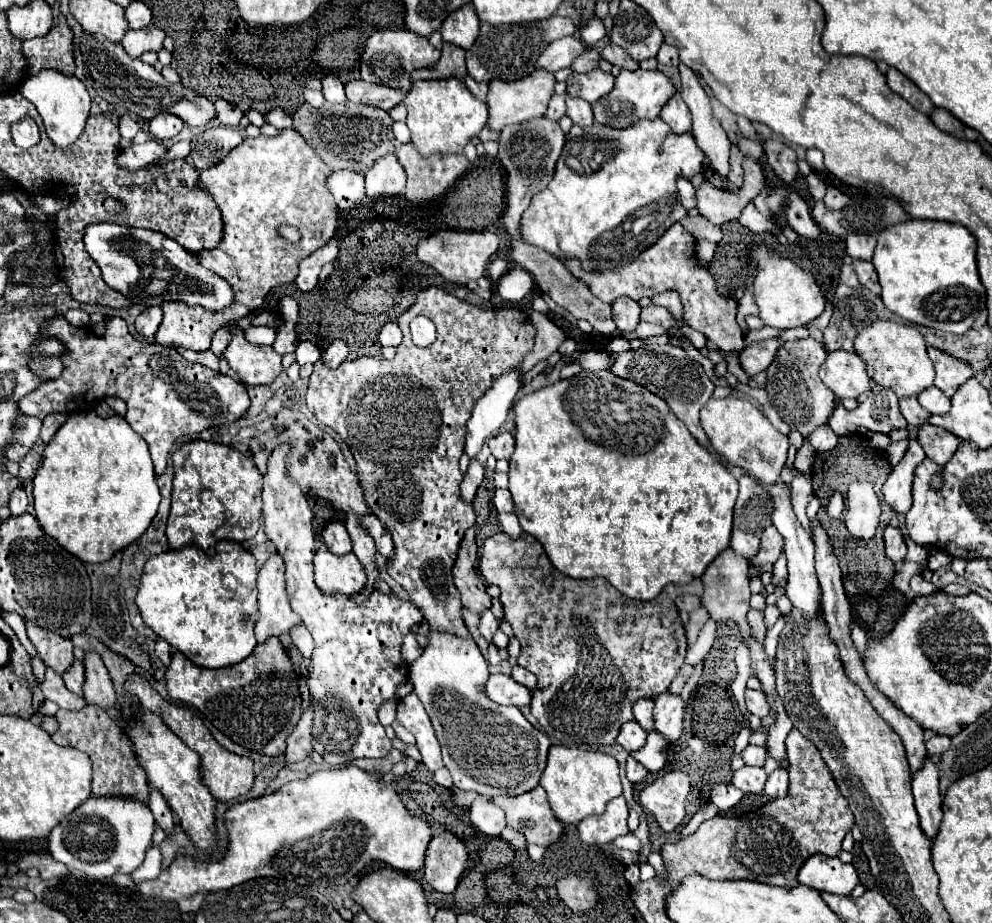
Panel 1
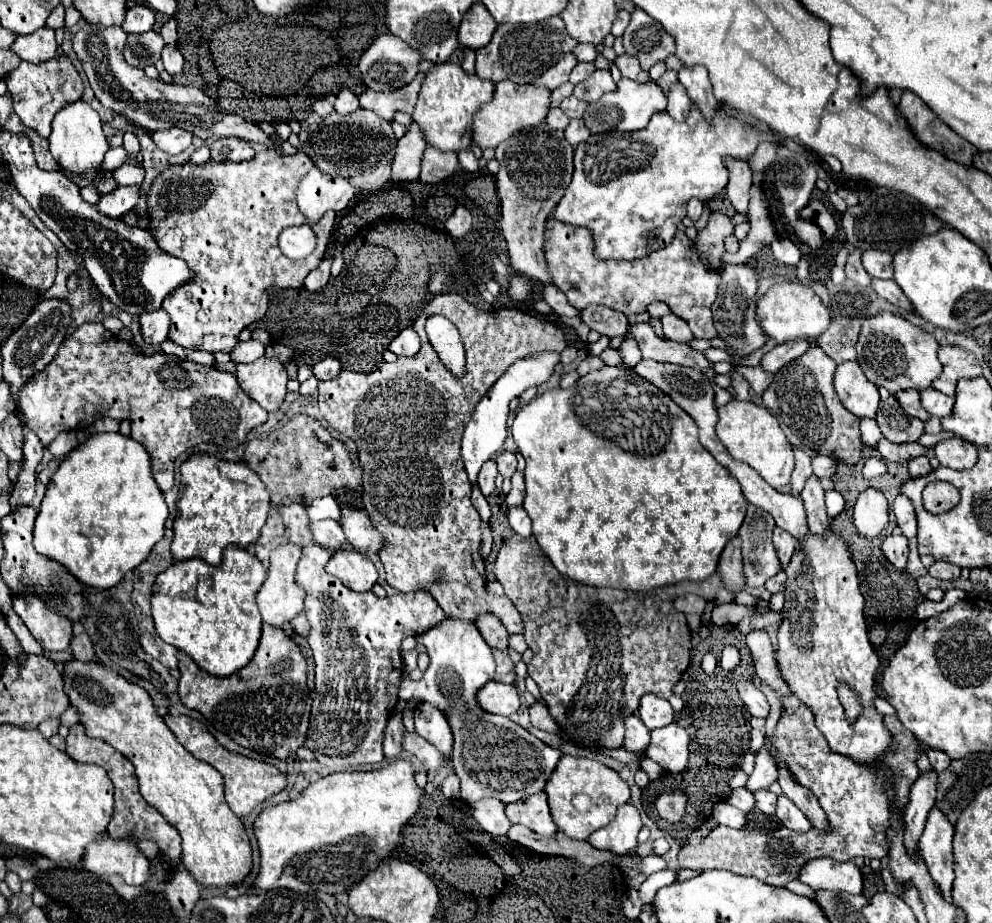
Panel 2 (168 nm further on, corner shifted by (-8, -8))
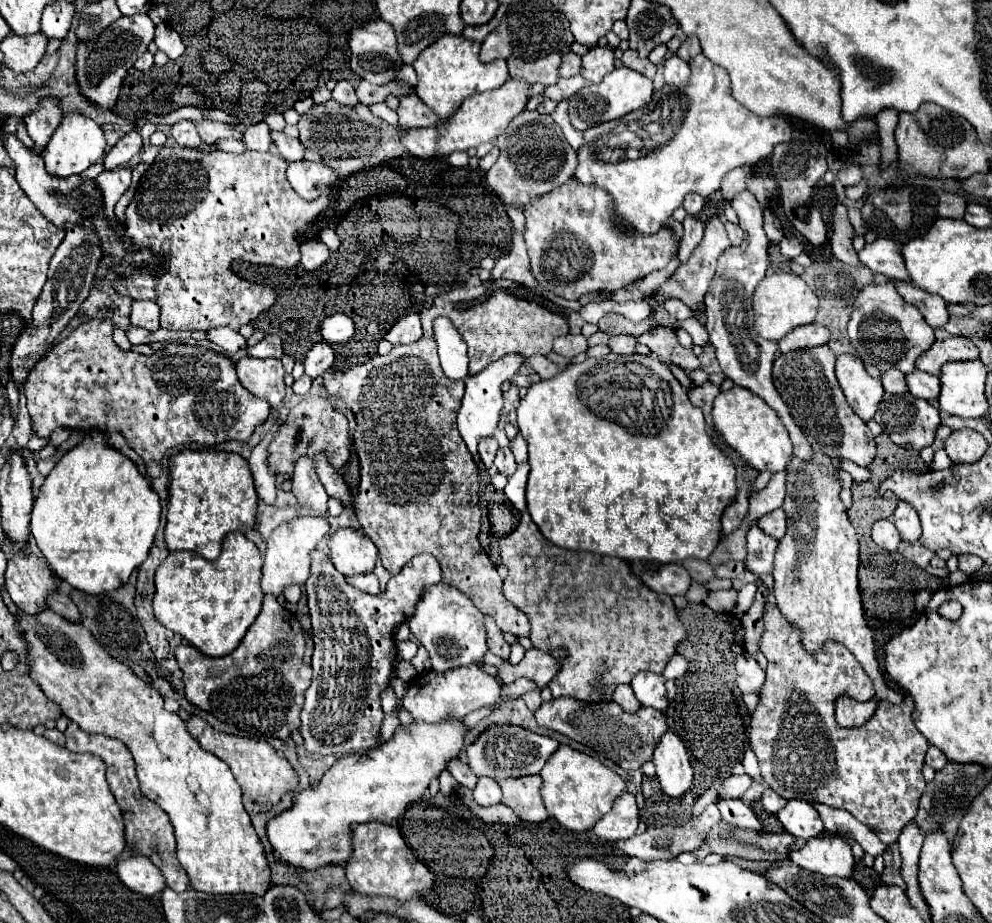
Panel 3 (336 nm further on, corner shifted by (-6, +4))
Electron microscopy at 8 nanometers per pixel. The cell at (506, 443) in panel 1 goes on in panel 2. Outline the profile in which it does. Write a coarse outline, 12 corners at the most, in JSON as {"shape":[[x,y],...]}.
{"shape":[[501,452],[495,462],[503,478],[511,478],[517,470],[517,458]]}

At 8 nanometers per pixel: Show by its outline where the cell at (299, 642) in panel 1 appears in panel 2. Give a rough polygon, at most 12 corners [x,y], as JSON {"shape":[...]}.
{"shape":[[305,612],[291,620],[297,634],[309,634],[309,622]]}

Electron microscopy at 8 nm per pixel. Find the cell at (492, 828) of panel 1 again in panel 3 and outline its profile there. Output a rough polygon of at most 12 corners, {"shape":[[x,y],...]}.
{"shape":[[479,778],[473,800],[487,808],[501,804],[493,778]]}

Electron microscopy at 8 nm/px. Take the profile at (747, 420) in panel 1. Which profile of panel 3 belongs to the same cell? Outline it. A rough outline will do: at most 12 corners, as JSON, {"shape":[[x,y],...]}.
{"shape":[[735,386],[713,426],[759,472],[783,472],[791,440],[775,410]]}

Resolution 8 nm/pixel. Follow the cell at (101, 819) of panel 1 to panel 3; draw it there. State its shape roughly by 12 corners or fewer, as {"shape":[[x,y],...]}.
{"shape":[[149,858],[119,862],[121,882],[133,892],[157,894],[165,878]]}

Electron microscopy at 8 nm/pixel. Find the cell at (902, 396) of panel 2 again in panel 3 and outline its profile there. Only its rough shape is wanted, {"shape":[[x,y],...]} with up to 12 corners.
{"shape":[[901,370],[883,372],[881,384],[891,394],[907,394]]}

